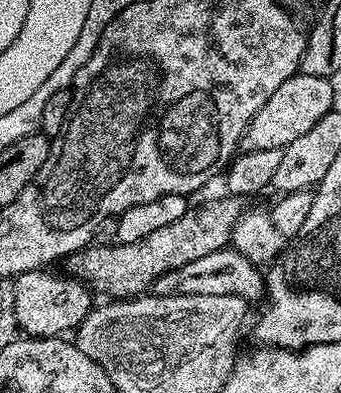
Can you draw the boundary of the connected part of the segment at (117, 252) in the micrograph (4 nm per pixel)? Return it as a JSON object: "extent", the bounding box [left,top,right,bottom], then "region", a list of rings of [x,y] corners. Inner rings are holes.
{"extent":[66,195,241,299],"region":[[[223,195],[220,201],[211,201],[208,205],[188,207],[181,219],[153,231],[149,239],[137,243],[120,245],[99,245],[92,243],[86,249],[78,249],[66,258],[70,276],[78,277],[88,289],[96,294],[104,293],[107,299],[130,299],[143,295],[154,286],[155,281],[165,271],[185,267],[193,259],[201,259],[212,251],[228,248],[231,233],[241,220],[240,202],[230,195]],[[99,292],[99,293],[98,293]]]}

